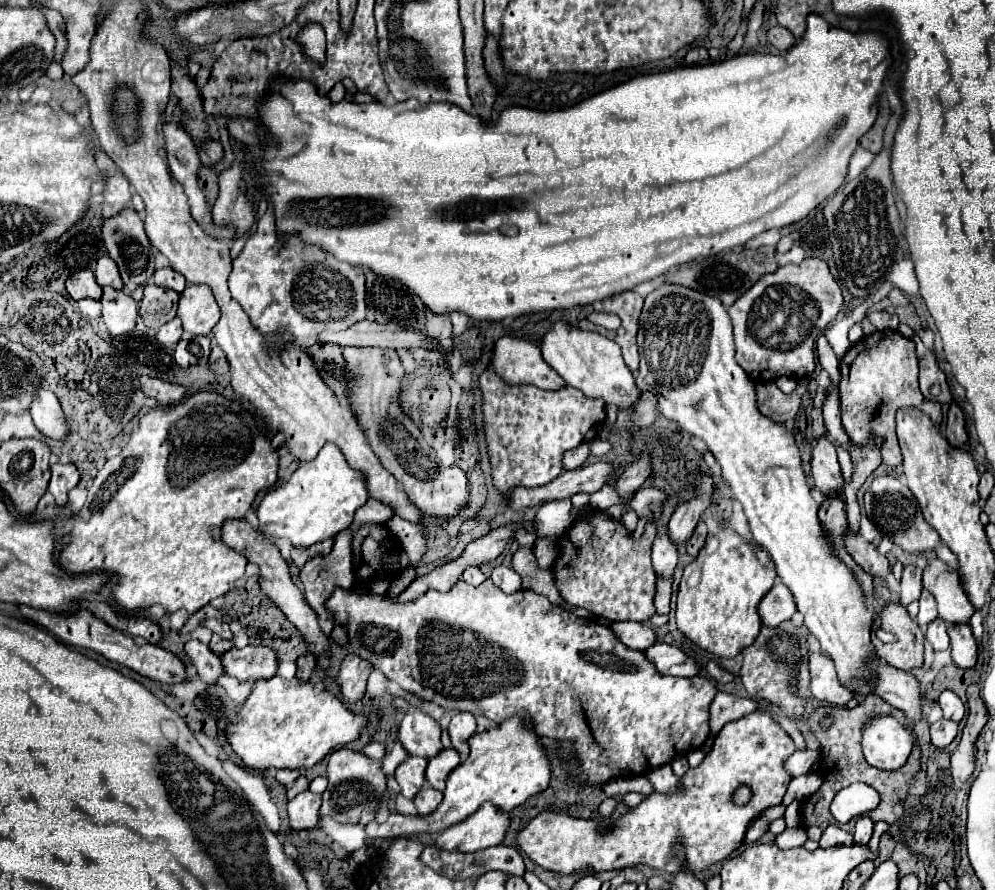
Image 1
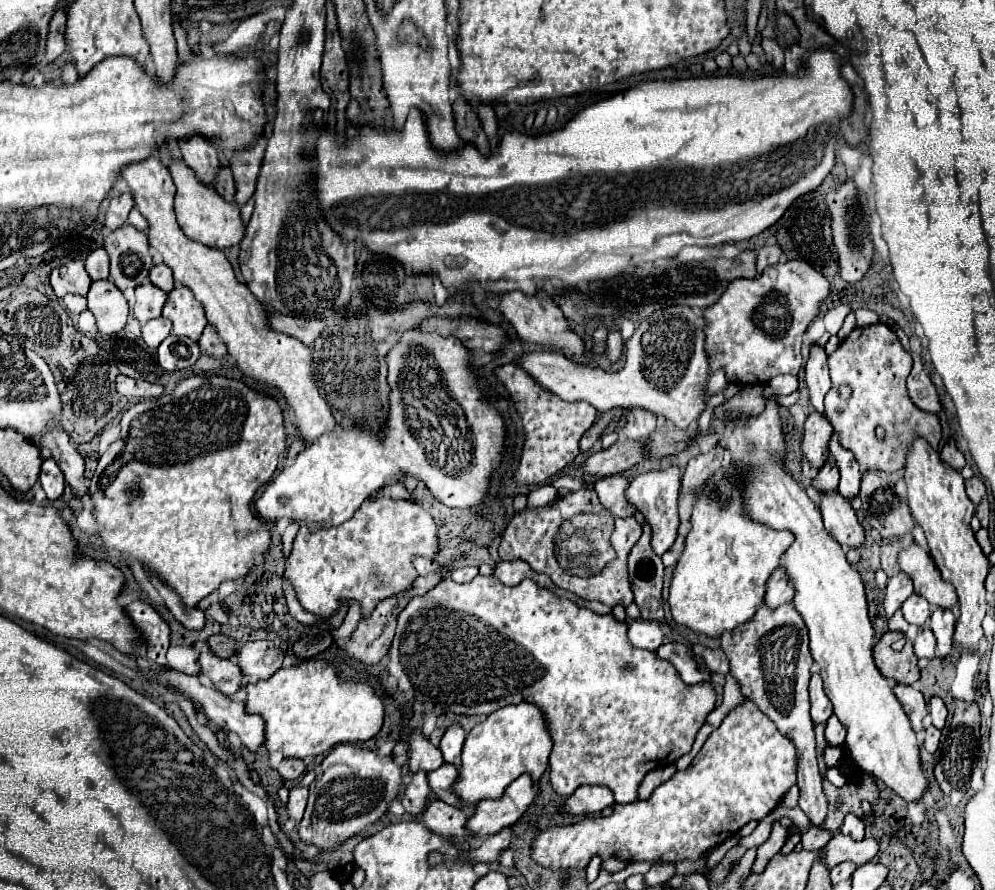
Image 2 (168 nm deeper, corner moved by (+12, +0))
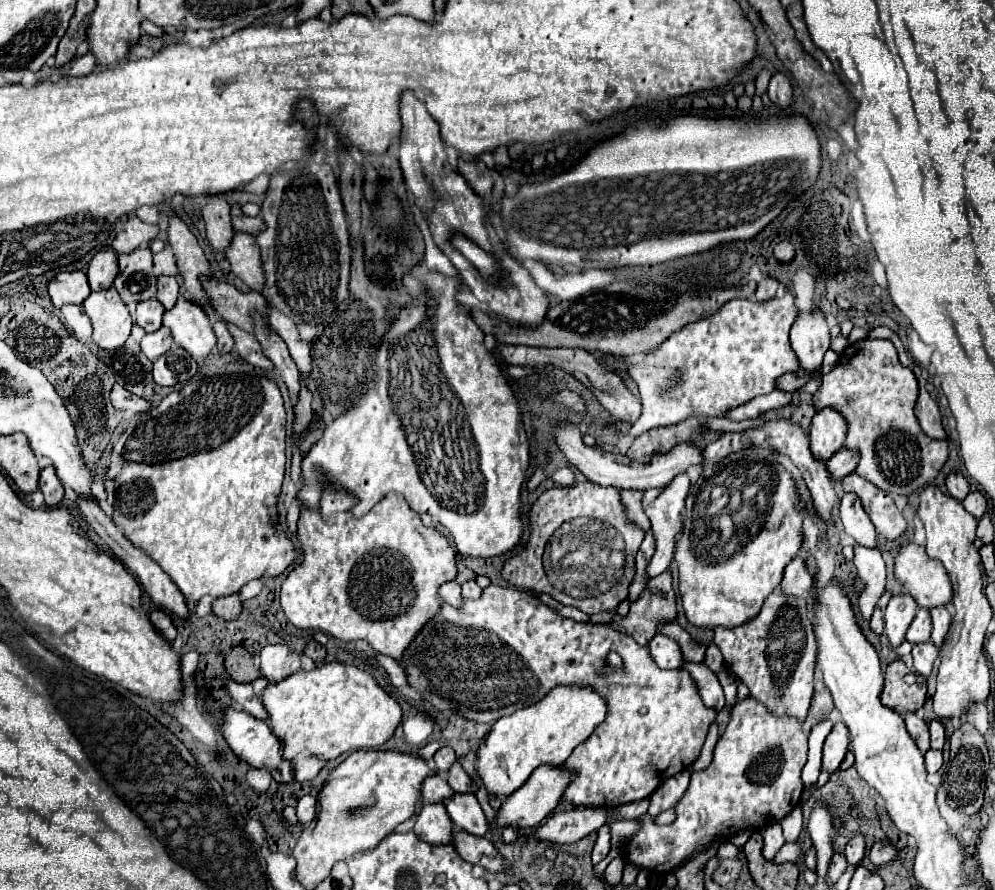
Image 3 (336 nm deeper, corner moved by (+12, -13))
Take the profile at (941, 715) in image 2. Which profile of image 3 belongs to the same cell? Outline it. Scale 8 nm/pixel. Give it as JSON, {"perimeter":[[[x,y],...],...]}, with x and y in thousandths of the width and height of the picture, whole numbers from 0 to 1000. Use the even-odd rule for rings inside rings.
{"perimeter":[[[943,808],[935,810],[935,826],[937,826],[937,842],[945,842],[947,844],[951,824],[949,824],[949,815]]]}

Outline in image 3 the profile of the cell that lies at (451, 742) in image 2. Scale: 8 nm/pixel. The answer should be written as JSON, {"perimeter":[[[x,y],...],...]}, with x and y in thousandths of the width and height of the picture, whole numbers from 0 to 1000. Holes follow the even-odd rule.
{"perimeter":[[[456,857],[456,860],[454,860],[450,880],[452,880],[452,884],[454,884],[458,891],[478,891],[478,889],[480,889],[480,882],[476,880],[474,873],[468,871],[468,866],[464,864],[462,857]]]}

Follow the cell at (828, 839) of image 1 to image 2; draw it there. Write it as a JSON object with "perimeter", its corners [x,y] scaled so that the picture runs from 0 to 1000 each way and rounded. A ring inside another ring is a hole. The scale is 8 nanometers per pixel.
{"perimeter":[[[816,928],[812,935],[806,937],[806,951],[810,955],[824,955],[826,951],[830,951],[830,946],[836,942],[834,933],[824,933],[820,928]]]}

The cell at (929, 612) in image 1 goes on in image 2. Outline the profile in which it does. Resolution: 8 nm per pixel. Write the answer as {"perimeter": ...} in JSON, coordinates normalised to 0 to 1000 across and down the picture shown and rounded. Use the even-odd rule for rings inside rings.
{"perimeter":[[[917,667],[909,679],[907,679],[907,688],[909,688],[909,694],[913,701],[919,701],[919,703],[929,703],[935,694],[935,679],[931,672],[923,670],[923,667]]]}

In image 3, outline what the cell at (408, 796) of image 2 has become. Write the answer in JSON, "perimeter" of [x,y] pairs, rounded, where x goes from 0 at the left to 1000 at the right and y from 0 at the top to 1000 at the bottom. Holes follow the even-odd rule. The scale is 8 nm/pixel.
{"perimeter":[[[444,902],[440,904],[424,904],[424,911],[418,918],[416,936],[422,945],[434,949],[456,949],[456,927],[450,918],[450,911]]]}

